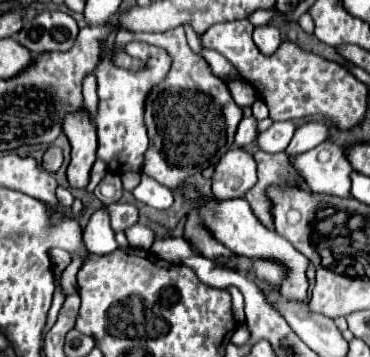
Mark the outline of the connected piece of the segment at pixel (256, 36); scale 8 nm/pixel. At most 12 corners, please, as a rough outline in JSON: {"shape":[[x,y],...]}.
{"shape":[[273,24],[257,26],[253,32],[259,52],[265,56],[281,46]]}

